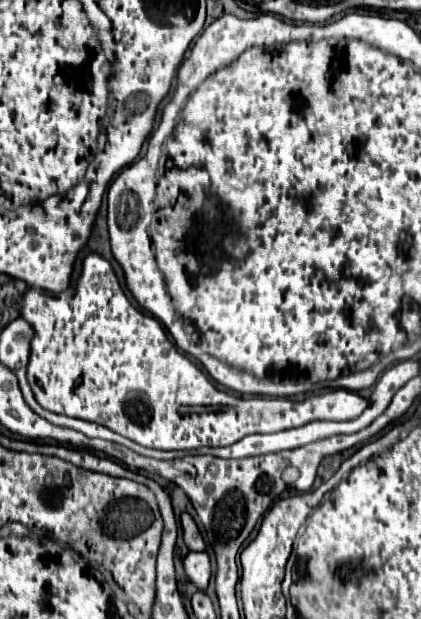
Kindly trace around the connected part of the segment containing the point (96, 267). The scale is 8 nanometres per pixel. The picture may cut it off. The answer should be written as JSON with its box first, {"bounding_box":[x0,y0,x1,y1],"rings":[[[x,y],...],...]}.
{"bounding_box":[21,254,369,450],"rings":[[[89,254],[85,258],[85,272],[81,272],[77,284],[77,296],[67,300],[65,296],[29,290],[21,298],[21,316],[35,330],[27,378],[37,402],[51,412],[103,424],[147,448],[195,450],[201,446],[229,446],[249,434],[289,430],[313,420],[353,420],[369,404],[357,392],[349,390],[329,390],[319,396],[305,398],[303,402],[267,396],[245,400],[217,390],[205,372],[177,348],[171,348],[161,324],[129,302],[113,268],[99,254]]]}

